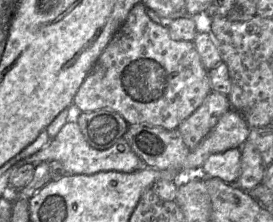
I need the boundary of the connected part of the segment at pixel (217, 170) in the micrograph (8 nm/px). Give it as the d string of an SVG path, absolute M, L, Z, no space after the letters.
M229 149L223 153L210 155L201 167L199 174L214 177L228 184L236 184L241 175L242 150Z

